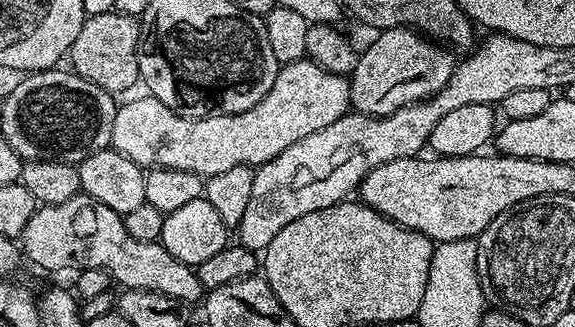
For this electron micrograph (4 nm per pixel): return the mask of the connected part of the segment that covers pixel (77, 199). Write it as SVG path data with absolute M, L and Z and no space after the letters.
M83 192L61 203L50 203L37 208L34 216L30 216L30 224L26 224L22 235L22 254L27 261L29 258L34 265L41 266L44 270L87 272L90 268L103 268L112 275L113 283L119 284L125 290L153 290L189 304L199 303L206 293L193 267L174 260L174 256L170 256L170 252L166 252L166 248L159 242L134 240L134 236L126 232L123 217L114 212L114 208L98 204L98 200Z

